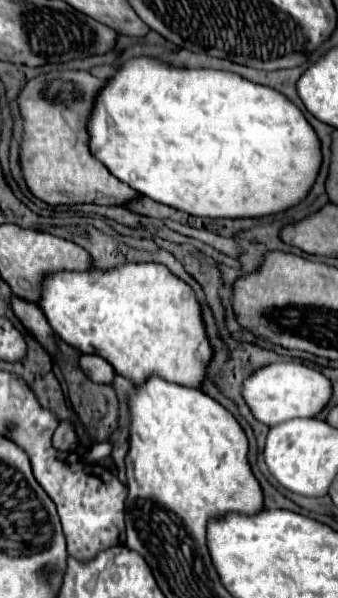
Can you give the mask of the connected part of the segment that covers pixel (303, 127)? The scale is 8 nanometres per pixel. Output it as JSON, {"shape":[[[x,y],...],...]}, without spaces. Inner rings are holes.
{"shape":[[[134,57],[126,61],[116,75],[112,75],[106,85],[98,91],[96,101],[92,111],[88,113],[88,149],[94,159],[104,163],[104,167],[122,183],[128,183],[134,191],[138,191],[144,197],[150,197],[158,203],[164,203],[168,207],[186,211],[190,215],[198,217],[262,217],[270,213],[284,211],[292,205],[296,205],[312,187],[318,169],[320,169],[320,143],[310,127],[310,123],[304,119],[300,109],[290,103],[282,93],[256,85],[238,73],[232,71],[220,71],[220,69],[186,69],[186,67],[176,67],[168,61],[154,59],[154,57]]]}

